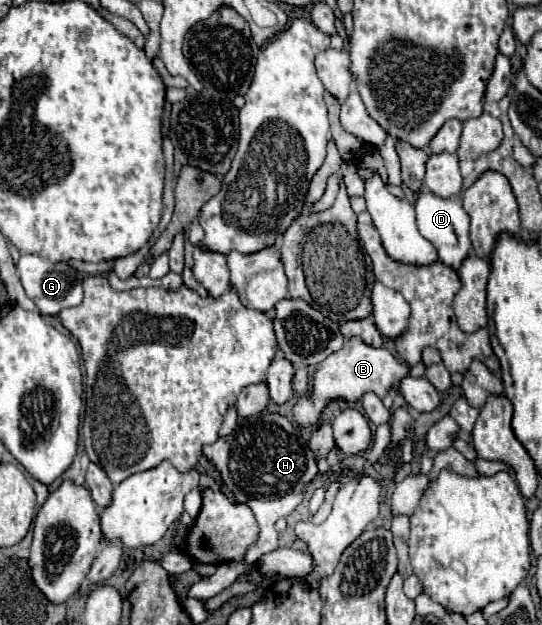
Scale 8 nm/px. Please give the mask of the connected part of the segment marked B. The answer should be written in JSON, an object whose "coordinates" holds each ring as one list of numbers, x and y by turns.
{"coordinates":[[358,337,344,339,344,347,328,355,316,367,312,387,310,387,310,399,306,395,300,397,292,409,292,417,300,427,314,427,320,423,320,415,328,403,338,401,338,399,356,403,368,391,376,393,378,397,384,397,392,389,392,385,398,379,406,377,408,373,410,373,410,367,406,363,398,363,398,359,386,347,380,347,380,349,370,347,362,343,362,339]]}

